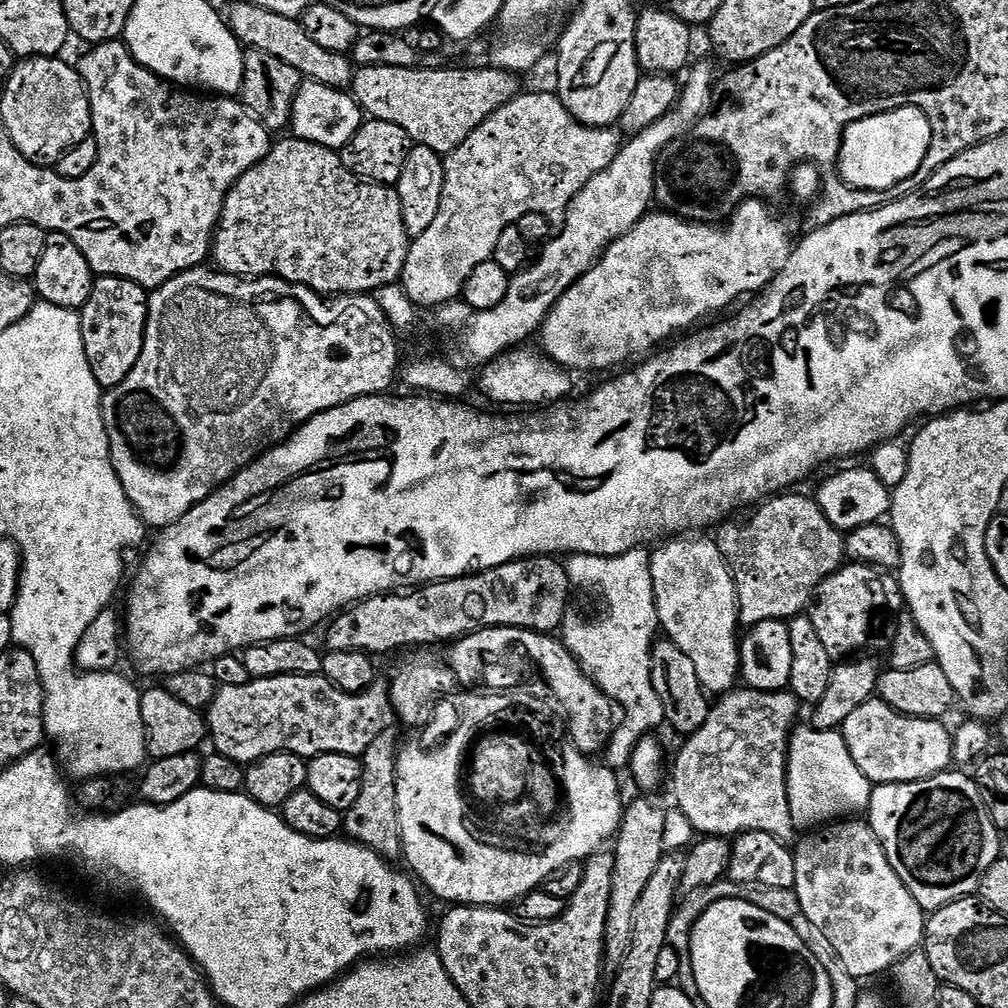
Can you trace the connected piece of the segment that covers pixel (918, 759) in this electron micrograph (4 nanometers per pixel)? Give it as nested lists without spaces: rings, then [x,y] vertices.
[[[879,698],[867,700],[850,718],[846,718],[842,729],[844,741],[850,750],[850,758],[858,762],[858,770],[866,774],[873,785],[878,784],[909,784],[915,780],[929,780],[931,776],[937,776],[940,772],[949,771],[953,767],[952,737],[944,722],[940,720],[914,720],[910,716],[903,716],[901,712],[895,712],[889,704],[883,704]]]

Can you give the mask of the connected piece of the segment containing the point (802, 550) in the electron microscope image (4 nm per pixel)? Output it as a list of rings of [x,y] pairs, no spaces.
[[[777,494],[763,501],[749,520],[729,518],[715,529],[714,539],[736,583],[741,625],[751,626],[767,620],[787,622],[801,615],[811,605],[816,588],[845,563],[845,533],[829,522],[811,495],[792,495],[796,494]]]

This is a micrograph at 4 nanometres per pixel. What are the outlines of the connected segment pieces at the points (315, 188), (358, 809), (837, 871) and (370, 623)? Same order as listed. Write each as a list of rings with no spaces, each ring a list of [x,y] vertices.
[[[297,138],[289,139],[277,139],[266,154],[266,158],[255,164],[250,170],[246,170],[246,174],[242,174],[242,178],[238,178],[238,182],[230,190],[230,194],[222,206],[222,214],[219,222],[216,223],[216,230],[212,237],[210,256],[213,261],[216,259],[214,261],[215,267],[231,276],[243,276],[245,278],[275,274],[286,282],[312,288],[319,292],[321,296],[327,297],[343,296],[345,294],[376,294],[379,293],[381,288],[395,285],[404,275],[410,243],[406,222],[402,222],[402,202],[399,194],[396,193],[395,187],[374,184],[360,179],[350,170],[346,170],[346,166],[340,160],[339,151]]]
[[[388,730],[370,742],[364,755],[359,757],[362,766],[362,790],[358,790],[358,802],[343,813],[343,831],[358,844],[365,844],[389,862],[401,859],[404,843],[400,833],[400,811],[398,810],[398,786],[396,785],[396,762],[398,747],[396,736]]]
[[[845,818],[809,831],[805,836],[808,837],[794,848],[795,892],[800,903],[800,914],[805,915],[838,950],[843,965],[856,981],[864,982],[867,976],[876,976],[879,972],[887,973],[903,956],[923,945],[924,908],[918,906],[914,894],[906,890],[894,866],[890,866],[886,850],[882,850],[871,826],[860,818]]]
[[[533,556],[512,560],[509,564],[487,568],[484,572],[472,572],[453,580],[438,580],[435,584],[426,584],[403,594],[385,594],[361,600],[359,604],[343,609],[327,625],[326,648],[329,652],[396,652],[399,648],[412,650],[417,646],[432,646],[428,644],[447,645],[461,636],[469,636],[487,628],[525,628],[531,632],[552,634],[563,625],[565,616],[569,615],[568,595],[573,595],[573,592],[568,580],[568,569],[559,559]]]

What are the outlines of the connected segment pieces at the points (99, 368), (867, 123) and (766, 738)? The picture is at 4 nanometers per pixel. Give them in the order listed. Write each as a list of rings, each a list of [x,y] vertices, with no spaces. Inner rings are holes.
[[[96,276],[93,279],[90,298],[86,298],[78,311],[86,362],[90,362],[90,370],[101,389],[118,386],[126,374],[138,366],[148,321],[148,297],[149,293],[140,284],[121,276]]]
[[[900,107],[854,121],[844,131],[837,168],[848,185],[860,190],[892,189],[921,168],[932,145],[933,128],[918,107]]]
[[[737,686],[732,691],[723,693],[717,700],[720,701],[717,704],[715,701],[709,707],[708,717],[704,725],[693,736],[689,736],[683,741],[684,745],[681,746],[680,753],[676,756],[676,769],[673,772],[671,769],[670,772],[670,778],[672,774],[672,792],[676,795],[675,807],[689,819],[690,826],[705,837],[735,838],[741,832],[765,832],[771,836],[781,838],[797,835],[798,829],[796,823],[792,821],[790,802],[788,801],[788,742],[798,724],[796,715],[799,714],[800,708],[802,709],[801,701],[797,700],[788,690],[783,692],[763,692],[747,686]]]

